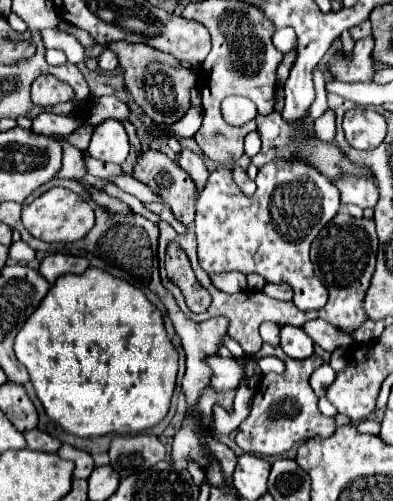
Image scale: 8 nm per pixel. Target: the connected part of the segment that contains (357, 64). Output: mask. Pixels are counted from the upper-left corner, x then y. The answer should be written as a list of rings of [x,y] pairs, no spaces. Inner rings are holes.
[[[365,37],[355,41],[353,59],[345,59],[345,55],[337,55],[331,63],[331,73],[341,81],[371,81],[373,77],[373,37]]]

